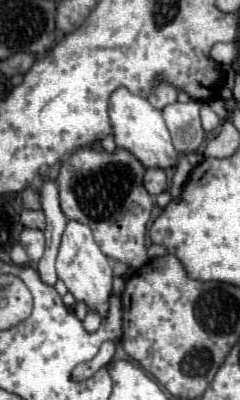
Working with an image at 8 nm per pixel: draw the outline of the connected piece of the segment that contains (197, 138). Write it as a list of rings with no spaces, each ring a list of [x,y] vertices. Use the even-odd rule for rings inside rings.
[[[190,100],[186,104],[180,104],[180,102],[170,104],[162,112],[166,126],[172,134],[174,148],[180,154],[196,152],[204,142],[204,128],[200,124],[198,110],[200,110],[200,102]]]

